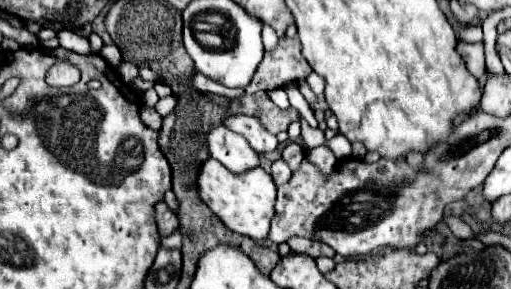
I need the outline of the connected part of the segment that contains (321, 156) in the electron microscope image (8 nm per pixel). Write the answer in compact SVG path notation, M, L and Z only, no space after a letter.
M317 146L317 148L311 148L309 150L309 160L315 162L315 166L319 166L319 170L323 172L331 172L331 168L335 168L337 164L337 158L333 154L333 150L329 146Z

